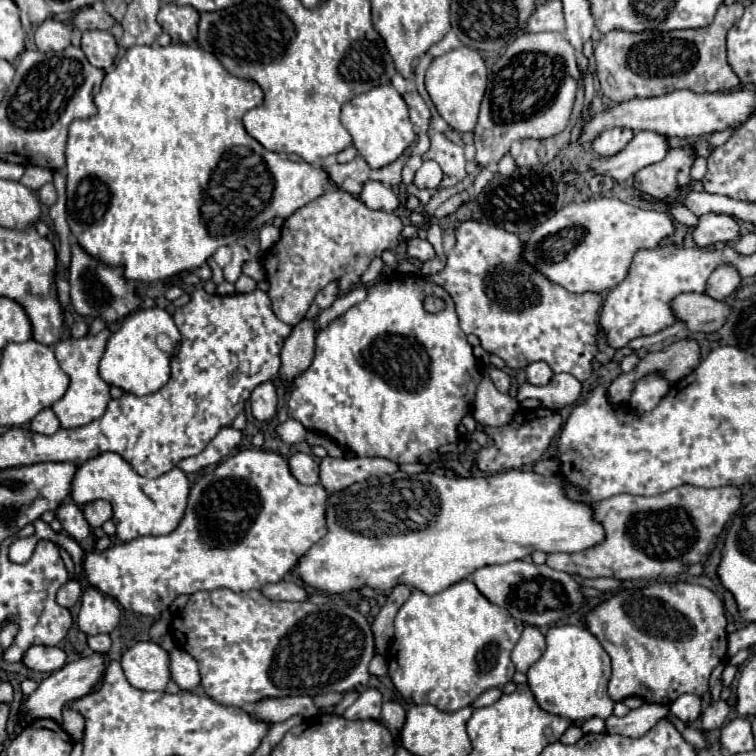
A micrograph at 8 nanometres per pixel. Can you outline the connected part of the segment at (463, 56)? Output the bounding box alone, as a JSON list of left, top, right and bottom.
[425,47,487,133]

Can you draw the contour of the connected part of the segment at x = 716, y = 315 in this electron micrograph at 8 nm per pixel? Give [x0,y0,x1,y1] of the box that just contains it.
[673,293,731,333]

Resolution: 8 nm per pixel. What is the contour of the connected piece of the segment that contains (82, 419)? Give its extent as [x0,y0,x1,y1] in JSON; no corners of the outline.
[51,329,111,429]

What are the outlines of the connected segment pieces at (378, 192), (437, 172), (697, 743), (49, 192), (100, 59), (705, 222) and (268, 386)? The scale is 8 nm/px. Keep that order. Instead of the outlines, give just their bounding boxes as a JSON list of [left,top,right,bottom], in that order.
[[359,181,399,211],[413,161,443,189],[681,727,707,749],[39,183,57,207],[81,31,117,69],[693,213,739,247],[251,383,278,421]]

